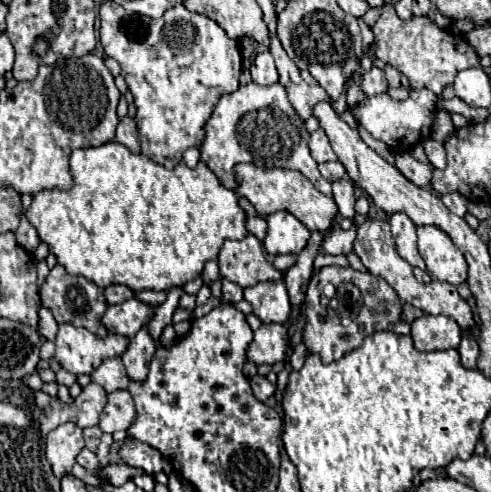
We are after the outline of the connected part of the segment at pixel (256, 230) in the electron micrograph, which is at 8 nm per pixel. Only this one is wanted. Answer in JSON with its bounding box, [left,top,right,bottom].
[246,216,267,241]

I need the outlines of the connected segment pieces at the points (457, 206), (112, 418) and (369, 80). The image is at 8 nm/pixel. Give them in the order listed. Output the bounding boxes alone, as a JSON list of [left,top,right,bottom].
[[440,193,468,217],[98,391,136,433],[362,67,388,95]]

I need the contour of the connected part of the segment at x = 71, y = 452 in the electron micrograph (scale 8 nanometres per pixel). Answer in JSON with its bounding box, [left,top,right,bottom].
[46,423,84,475]

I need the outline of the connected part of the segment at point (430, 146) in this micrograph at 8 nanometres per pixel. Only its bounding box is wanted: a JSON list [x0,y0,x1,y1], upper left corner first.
[424,139,446,169]

